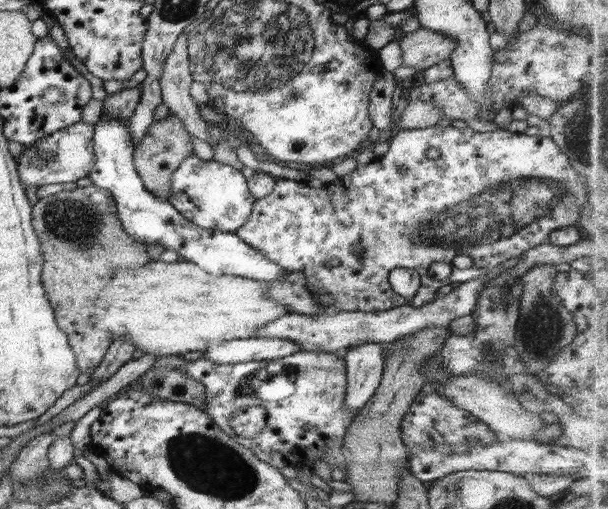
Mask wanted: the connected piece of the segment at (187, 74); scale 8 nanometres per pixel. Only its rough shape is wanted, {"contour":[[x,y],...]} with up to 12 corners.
{"contour":[[182,33],[159,76],[162,99],[190,135],[208,139],[209,123],[189,93],[188,33]]}

